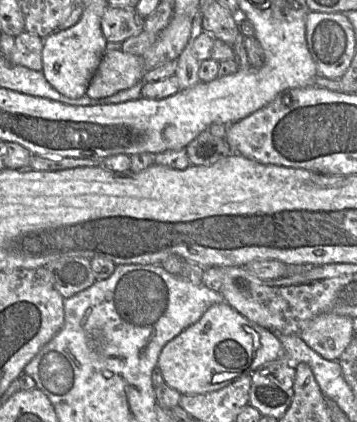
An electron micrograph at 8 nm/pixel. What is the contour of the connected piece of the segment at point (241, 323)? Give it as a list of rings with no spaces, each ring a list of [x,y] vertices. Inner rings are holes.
[[[227,302],[213,304],[194,324],[170,340],[162,349],[157,367],[165,383],[184,394],[206,394],[220,390],[284,354],[279,336],[250,321]]]

